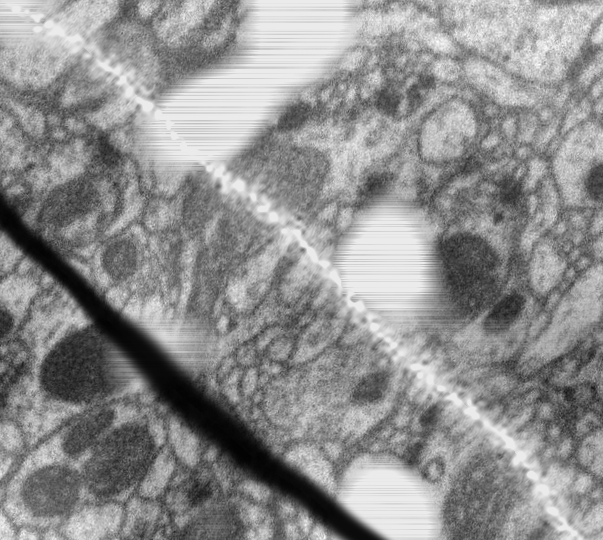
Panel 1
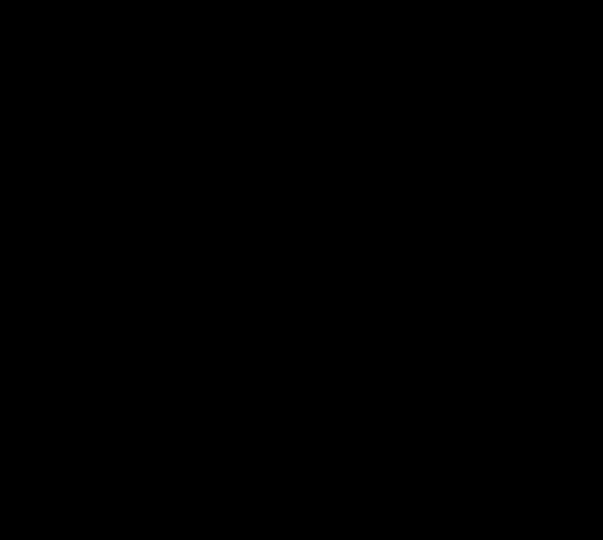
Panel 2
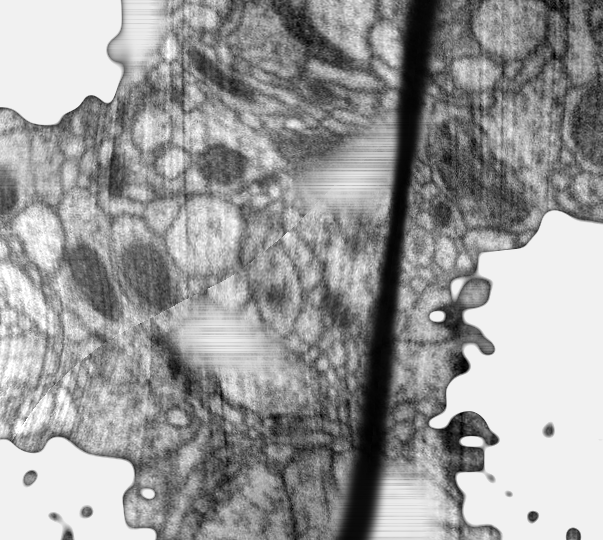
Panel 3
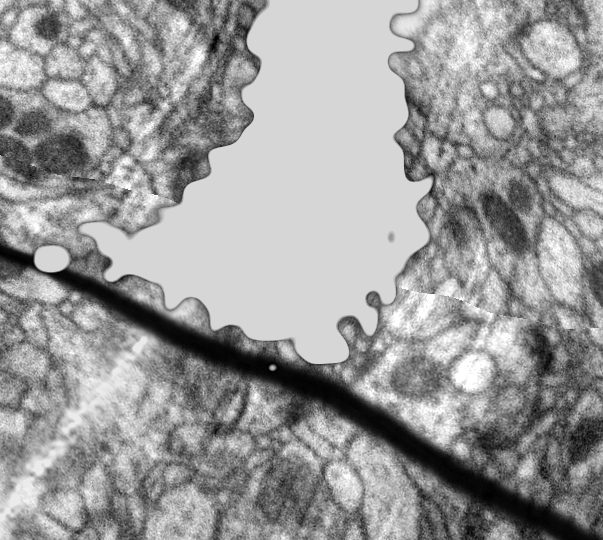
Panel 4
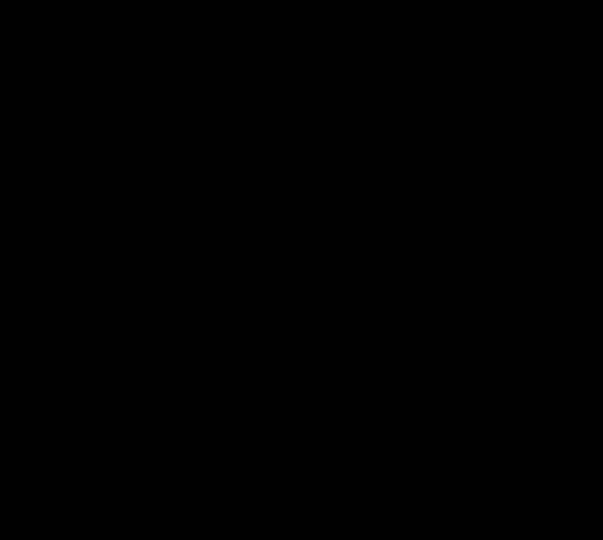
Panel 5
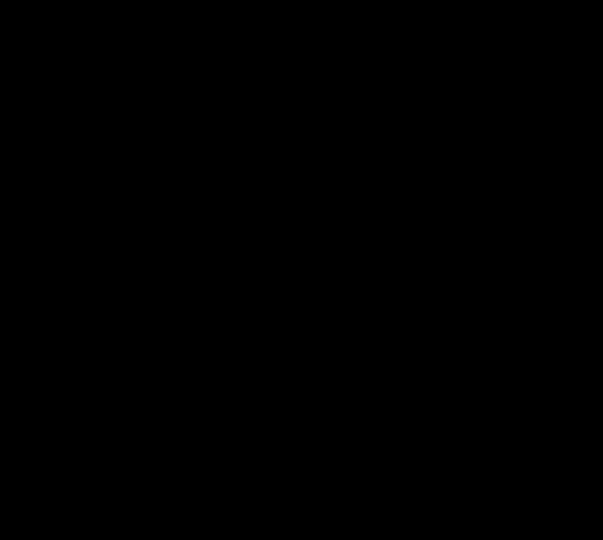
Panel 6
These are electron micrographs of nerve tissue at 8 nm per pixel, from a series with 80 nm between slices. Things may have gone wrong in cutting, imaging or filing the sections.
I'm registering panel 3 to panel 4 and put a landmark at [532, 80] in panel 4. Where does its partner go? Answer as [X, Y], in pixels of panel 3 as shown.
[16, 407]

